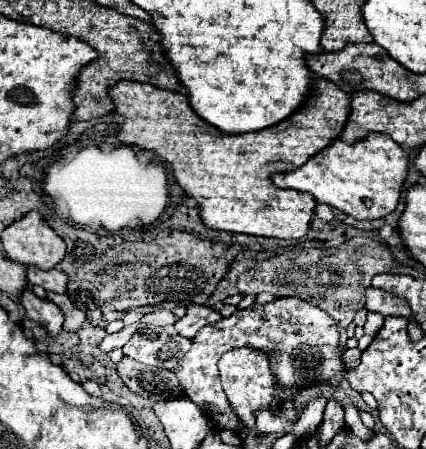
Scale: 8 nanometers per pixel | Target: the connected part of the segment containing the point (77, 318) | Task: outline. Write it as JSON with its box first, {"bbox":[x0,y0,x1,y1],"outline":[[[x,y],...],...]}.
{"bbox":[47,293,87,333],"outline":[[[47,293],[47,299],[49,299],[49,301],[53,301],[53,303],[57,303],[57,305],[63,309],[63,313],[65,313],[63,329],[65,329],[65,331],[73,331],[73,333],[77,333],[77,331],[81,329],[83,321],[87,319],[87,317],[85,317],[85,313],[83,313],[81,309],[77,309],[77,307],[69,301],[69,297],[67,297],[67,295]]]}

